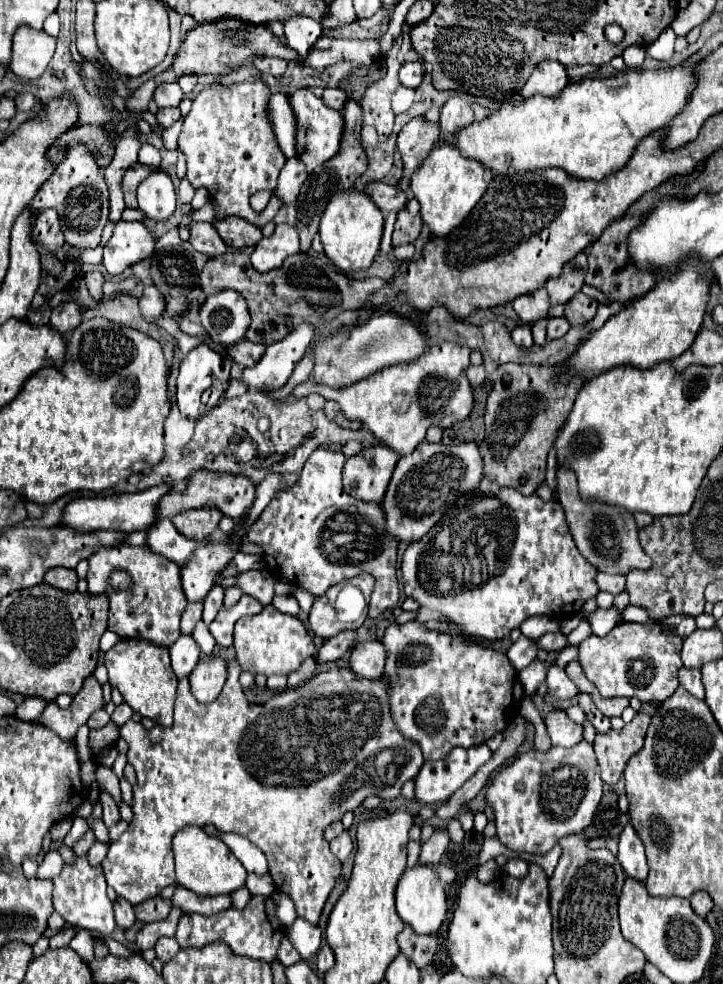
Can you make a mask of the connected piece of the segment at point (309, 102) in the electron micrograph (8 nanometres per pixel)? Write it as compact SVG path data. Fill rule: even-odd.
M308 89L294 91L288 97L288 103L290 103L290 107L294 111L294 119L296 119L296 155L306 165L306 171L312 173L316 167L324 165L330 157L334 157L336 151L340 149L340 135L342 135L344 119L340 115L340 111L332 111L332 109L324 107L322 99L316 97Z

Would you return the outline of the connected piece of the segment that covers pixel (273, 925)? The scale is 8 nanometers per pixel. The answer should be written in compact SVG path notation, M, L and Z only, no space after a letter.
M254 895L246 909L238 911L230 907L226 911L220 911L218 915L212 915L212 919L204 915L182 915L176 929L176 941L180 947L204 947L214 941L224 941L236 955L262 959L266 963L276 959L282 935L284 927L274 913L272 897L260 897L260 895Z

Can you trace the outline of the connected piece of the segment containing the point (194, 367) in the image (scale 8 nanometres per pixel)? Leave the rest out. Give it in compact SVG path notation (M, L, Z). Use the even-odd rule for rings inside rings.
M208 345L194 347L180 363L178 375L178 393L176 403L184 417L198 419L206 405L200 403L200 397L206 389L216 389L220 385L220 397L224 395L230 379L232 361Z

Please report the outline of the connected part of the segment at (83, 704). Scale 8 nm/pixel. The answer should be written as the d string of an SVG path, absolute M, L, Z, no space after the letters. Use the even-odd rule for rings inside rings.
M90 675L84 681L82 691L72 697L72 705L68 709L60 709L56 703L50 703L38 721L46 727L52 727L52 731L56 731L56 735L62 739L72 739L78 727L84 725L88 717L102 707L102 685L94 675Z

